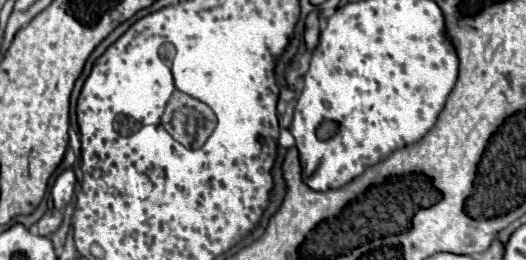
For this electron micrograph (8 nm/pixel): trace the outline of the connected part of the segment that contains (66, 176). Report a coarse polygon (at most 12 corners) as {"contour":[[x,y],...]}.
{"contour":[[65,170],[51,190],[57,210],[71,202],[75,192],[73,170]]}

